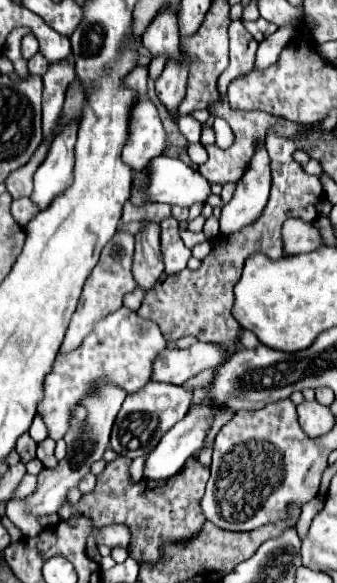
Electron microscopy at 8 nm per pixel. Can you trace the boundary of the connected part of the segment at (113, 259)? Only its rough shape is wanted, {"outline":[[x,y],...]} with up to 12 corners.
{"outline":[[117,232],[85,280],[61,352],[137,288],[135,236]]}

